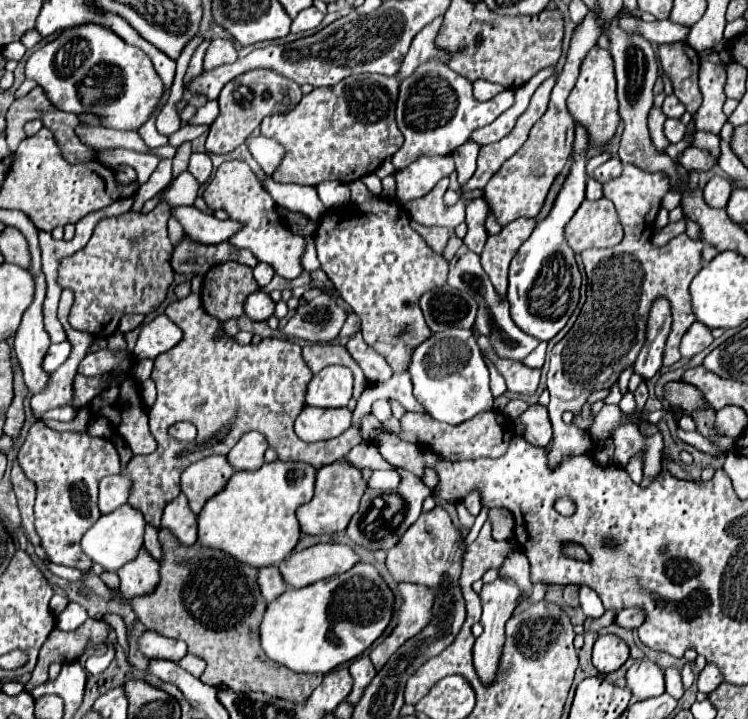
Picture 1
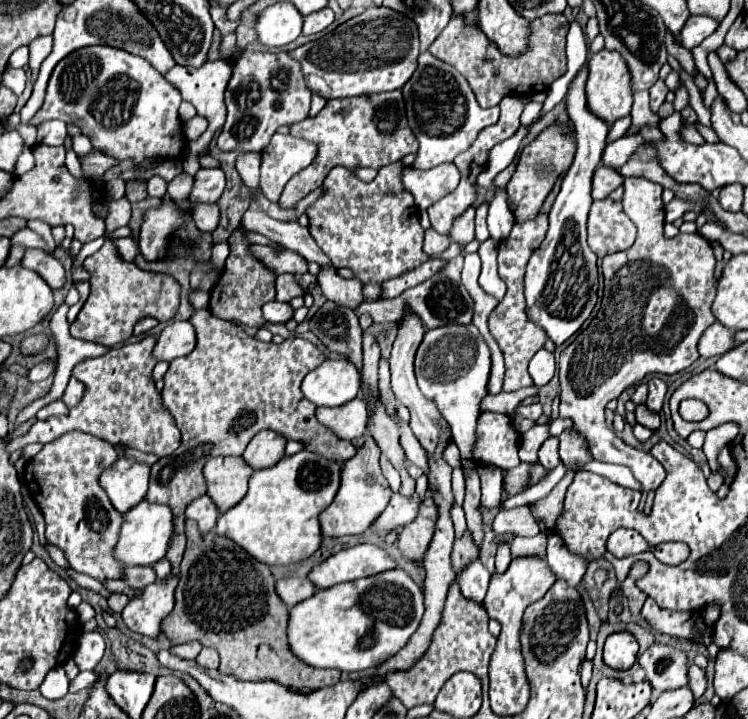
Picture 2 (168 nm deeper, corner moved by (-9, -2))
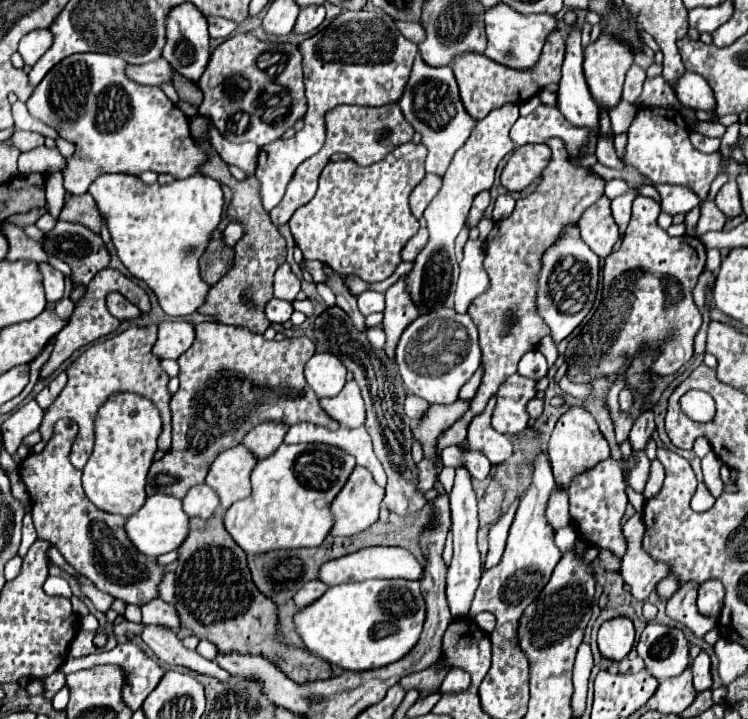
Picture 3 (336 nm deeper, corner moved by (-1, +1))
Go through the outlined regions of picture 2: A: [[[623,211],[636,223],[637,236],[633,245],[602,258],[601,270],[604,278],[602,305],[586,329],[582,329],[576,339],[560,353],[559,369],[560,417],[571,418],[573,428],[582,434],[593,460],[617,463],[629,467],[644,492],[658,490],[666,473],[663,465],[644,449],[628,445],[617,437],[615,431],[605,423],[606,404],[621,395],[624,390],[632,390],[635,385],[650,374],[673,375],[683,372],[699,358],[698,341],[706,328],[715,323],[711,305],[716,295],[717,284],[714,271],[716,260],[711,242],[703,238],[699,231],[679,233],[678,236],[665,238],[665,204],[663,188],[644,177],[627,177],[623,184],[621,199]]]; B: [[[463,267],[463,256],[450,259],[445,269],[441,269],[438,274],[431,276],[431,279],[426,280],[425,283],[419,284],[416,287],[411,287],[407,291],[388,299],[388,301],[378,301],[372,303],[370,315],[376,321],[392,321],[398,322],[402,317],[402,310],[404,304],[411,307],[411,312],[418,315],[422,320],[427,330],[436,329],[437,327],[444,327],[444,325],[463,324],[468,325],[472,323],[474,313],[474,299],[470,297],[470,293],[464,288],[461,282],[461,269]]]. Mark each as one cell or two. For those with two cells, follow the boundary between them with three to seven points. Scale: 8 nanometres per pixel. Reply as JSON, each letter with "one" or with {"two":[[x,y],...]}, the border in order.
{"A":"one","B":"one"}

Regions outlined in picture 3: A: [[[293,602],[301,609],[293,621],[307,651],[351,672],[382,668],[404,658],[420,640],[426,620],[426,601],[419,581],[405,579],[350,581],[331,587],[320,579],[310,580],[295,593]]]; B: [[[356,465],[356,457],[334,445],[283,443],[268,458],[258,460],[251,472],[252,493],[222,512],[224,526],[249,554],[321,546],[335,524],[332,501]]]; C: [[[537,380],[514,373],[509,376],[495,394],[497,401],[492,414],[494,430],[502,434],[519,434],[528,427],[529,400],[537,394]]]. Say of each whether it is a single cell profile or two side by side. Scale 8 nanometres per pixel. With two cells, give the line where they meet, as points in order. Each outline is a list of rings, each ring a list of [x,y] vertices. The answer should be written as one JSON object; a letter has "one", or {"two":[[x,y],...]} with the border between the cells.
{"A":{"two":[[329,587],[322,595],[301,609]]},"B":"one","C":"one"}

